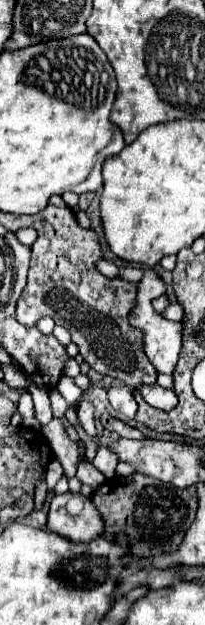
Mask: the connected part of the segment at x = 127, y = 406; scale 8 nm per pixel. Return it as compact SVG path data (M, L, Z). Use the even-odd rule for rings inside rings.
M112 385L108 389L108 401L110 401L110 405L118 413L122 413L128 419L134 419L138 405L136 405L136 401L132 397L132 391L128 387L124 387L124 385Z

